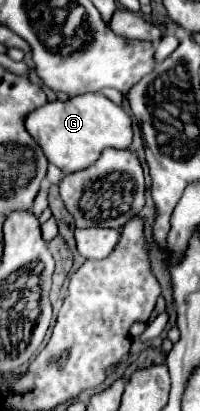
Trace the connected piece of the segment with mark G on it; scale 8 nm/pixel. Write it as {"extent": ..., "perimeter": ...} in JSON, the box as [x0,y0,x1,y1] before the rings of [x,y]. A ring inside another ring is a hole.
{"extent":[25,94,131,172],"perimeter":[[[79,94],[65,102],[47,102],[25,116],[25,128],[43,148],[51,164],[67,172],[91,166],[103,148],[127,148],[131,144],[131,118],[103,94]]]}

